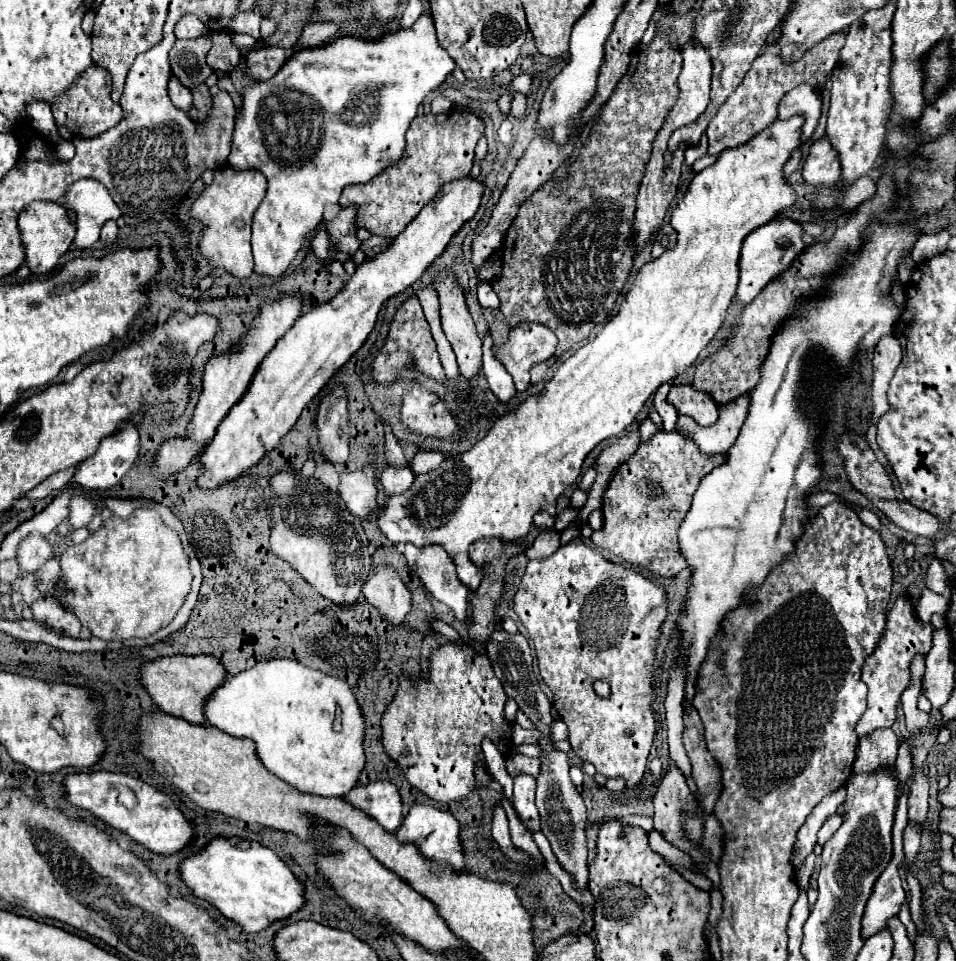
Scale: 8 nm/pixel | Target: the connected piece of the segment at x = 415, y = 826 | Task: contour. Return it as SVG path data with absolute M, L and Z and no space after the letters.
M412 806L410 812L404 816L402 826L396 830L398 840L406 840L406 842L414 842L420 852L434 860L434 862L446 862L452 864L456 870L464 870L466 866L466 856L464 856L464 846L460 842L460 824L458 820L442 810L436 810L434 806Z

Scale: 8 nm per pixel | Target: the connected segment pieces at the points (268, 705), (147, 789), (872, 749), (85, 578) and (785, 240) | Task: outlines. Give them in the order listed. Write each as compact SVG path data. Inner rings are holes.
M296 660L258 662L250 670L228 676L228 680L210 696L204 714L208 722L218 730L224 730L236 738L254 740L262 764L306 794L342 798L358 784L366 764L366 754L362 746L366 728L364 714L348 682L338 676L306 668Z
M106 770L88 772L88 774L70 774L64 780L64 788L66 788L68 802L72 806L92 812L94 816L98 816L106 824L110 824L116 830L128 834L138 844L146 846L148 850L152 850L156 854L162 854L162 856L178 854L184 848L188 848L192 844L192 840L196 838L194 826L176 808L176 804L166 794L162 794L160 790L156 790L154 786L150 786L150 784L138 780L138 778L132 778L132 776L126 776L126 774L112 774L112 772L106 772ZM120 784L126 784L136 794L138 802L132 810L128 810L126 806L122 806L118 802L116 786L120 786Z
M892 728L876 730L872 736L864 736L858 742L854 772L878 772L892 770L898 754L898 738Z
M140 508L132 512L132 516L126 520L118 516L104 520L104 524L84 542L70 546L60 554L60 566L66 584L66 606L72 608L82 626L86 626L92 636L102 640L148 638L156 630L168 626L184 604L192 584L190 562L184 554L180 536L172 528L168 528L162 522L160 514L152 508Z
M776 216L768 224L756 228L746 240L740 256L740 284L736 290L736 298L742 304L750 304L774 278L786 272L792 262L804 252L806 244L802 240L802 226L788 216Z

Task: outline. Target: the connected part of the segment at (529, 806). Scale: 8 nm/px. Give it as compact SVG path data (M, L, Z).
M526 774L514 778L514 808L518 810L526 826L530 826L532 830L540 830L540 818L534 806L534 790L536 790L536 778Z

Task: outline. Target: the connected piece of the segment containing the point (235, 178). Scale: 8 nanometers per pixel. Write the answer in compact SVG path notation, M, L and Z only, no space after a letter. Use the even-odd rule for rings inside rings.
M224 166L214 172L214 182L206 186L192 204L190 216L202 224L198 250L212 268L220 268L234 278L248 278L252 274L254 260L250 250L250 226L264 192L266 180L260 172L232 172L232 168Z

